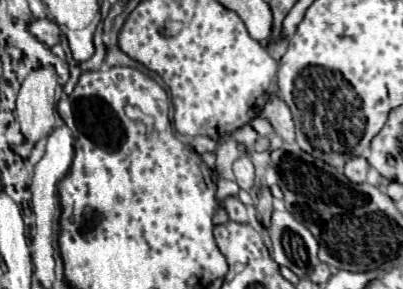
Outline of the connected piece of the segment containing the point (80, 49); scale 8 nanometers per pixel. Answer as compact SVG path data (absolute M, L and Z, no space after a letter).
M99 16L89 24L85 26L83 30L69 30L69 28L61 28L61 32L67 36L69 40L69 46L71 46L71 54L77 62L85 62L89 60L93 54L95 54L95 46L93 46L93 34L95 34L95 28L99 24Z

